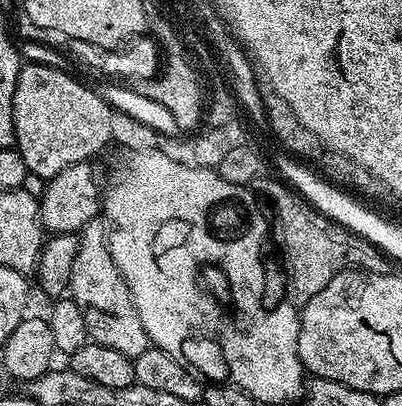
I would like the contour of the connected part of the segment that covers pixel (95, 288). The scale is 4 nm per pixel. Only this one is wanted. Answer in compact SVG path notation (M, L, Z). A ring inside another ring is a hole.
M96 218L85 222L77 235L79 245L77 259L73 262L73 274L69 274L69 296L77 302L77 306L81 306L88 337L94 343L110 346L132 358L137 354L145 354L149 346L145 326L141 326L141 318L137 314L137 306L133 306L129 286L125 286L125 278L121 278L121 270L117 270L117 262L113 262L113 254L107 247L109 232L104 221Z

